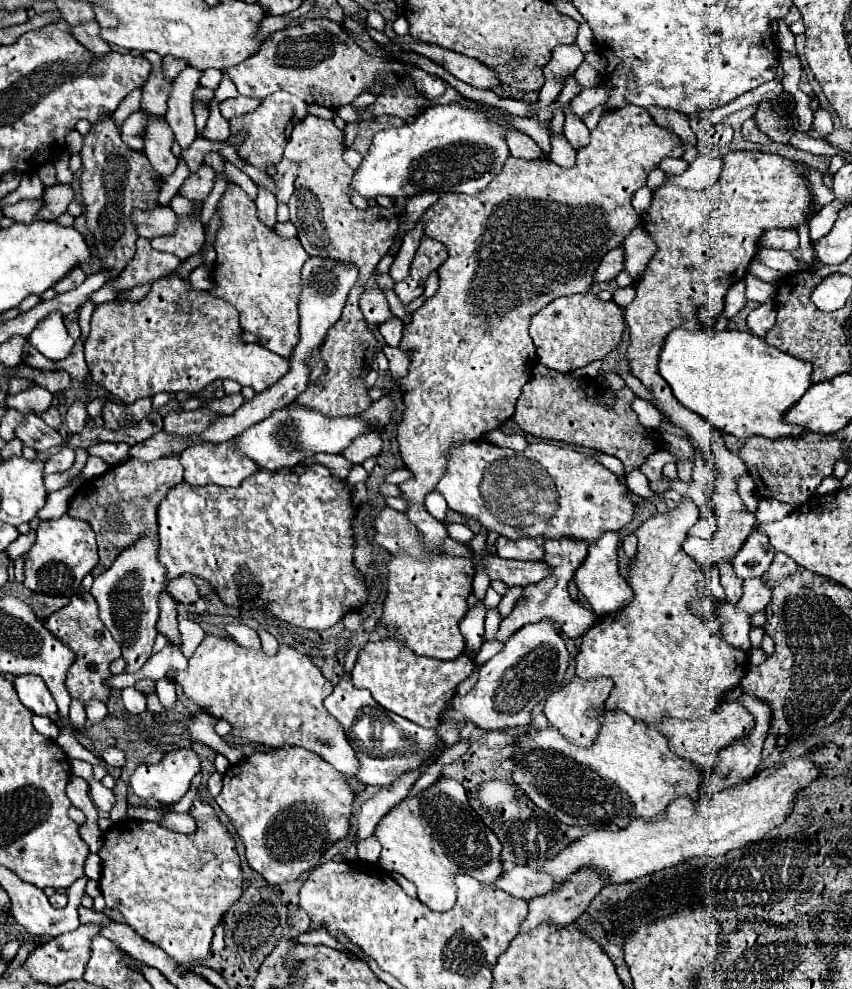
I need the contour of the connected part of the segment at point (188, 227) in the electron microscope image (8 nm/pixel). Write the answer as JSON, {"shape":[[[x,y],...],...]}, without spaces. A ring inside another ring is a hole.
{"shape":[[[178,216],[178,226],[174,234],[166,234],[152,240],[154,250],[170,252],[180,260],[186,260],[202,250],[202,222],[198,216]]]}

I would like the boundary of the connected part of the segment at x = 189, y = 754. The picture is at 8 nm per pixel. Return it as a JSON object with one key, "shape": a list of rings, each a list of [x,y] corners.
{"shape":[[[178,748],[162,758],[160,764],[140,764],[130,786],[142,800],[158,800],[162,804],[176,804],[190,788],[192,778],[200,772],[200,760],[192,748]]]}

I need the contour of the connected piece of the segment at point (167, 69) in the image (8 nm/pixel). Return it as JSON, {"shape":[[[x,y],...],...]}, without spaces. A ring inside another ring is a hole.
{"shape":[[[162,58],[162,64],[164,64],[164,74],[170,80],[174,80],[186,68],[186,62],[178,62],[176,58]]]}

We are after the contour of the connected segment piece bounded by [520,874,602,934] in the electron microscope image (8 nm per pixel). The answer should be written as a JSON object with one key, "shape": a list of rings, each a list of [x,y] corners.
{"shape":[[[578,874],[578,878],[570,880],[570,886],[566,886],[566,890],[532,898],[528,902],[528,916],[520,922],[520,934],[532,932],[540,924],[572,924],[588,908],[590,900],[600,892],[600,888],[602,882],[598,882],[598,878],[590,878],[590,874]]]}

